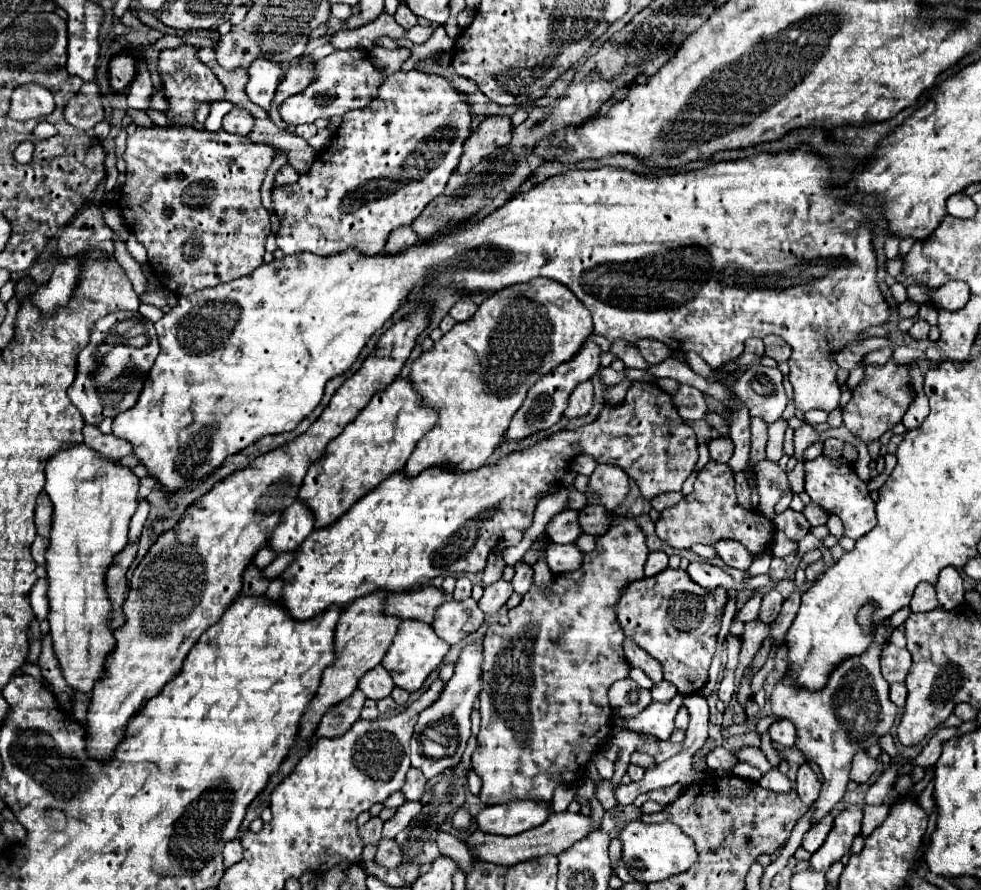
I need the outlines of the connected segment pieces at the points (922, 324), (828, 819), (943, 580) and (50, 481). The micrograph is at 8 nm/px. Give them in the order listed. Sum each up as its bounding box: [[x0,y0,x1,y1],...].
[[908,321,930,339],[802,815,834,853],[936,567,964,609],[46,445,138,693]]

